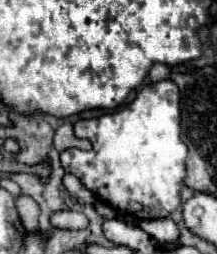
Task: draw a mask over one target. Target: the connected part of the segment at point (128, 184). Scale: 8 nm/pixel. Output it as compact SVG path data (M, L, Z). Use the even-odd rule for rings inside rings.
M162 80L150 86L144 86L134 98L134 102L130 102L122 110L104 114L100 118L78 120L74 124L74 132L78 138L88 138L92 142L92 148L64 150L60 156L64 170L78 176L90 192L98 194L112 208L130 212L138 220L144 220L144 218L152 220L152 218L166 218L170 216L172 210L180 206L180 192L184 188L182 180L186 174L184 160L186 160L188 148L180 140L180 92L172 80Z

